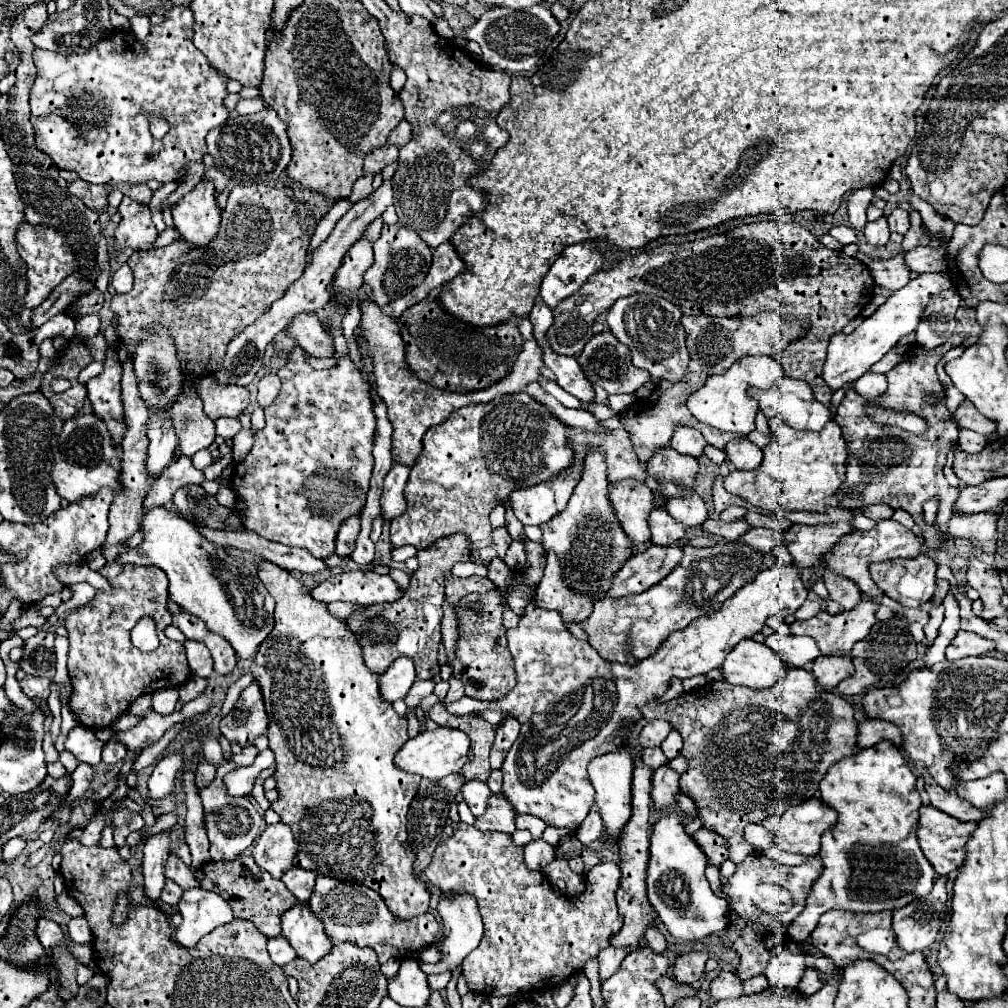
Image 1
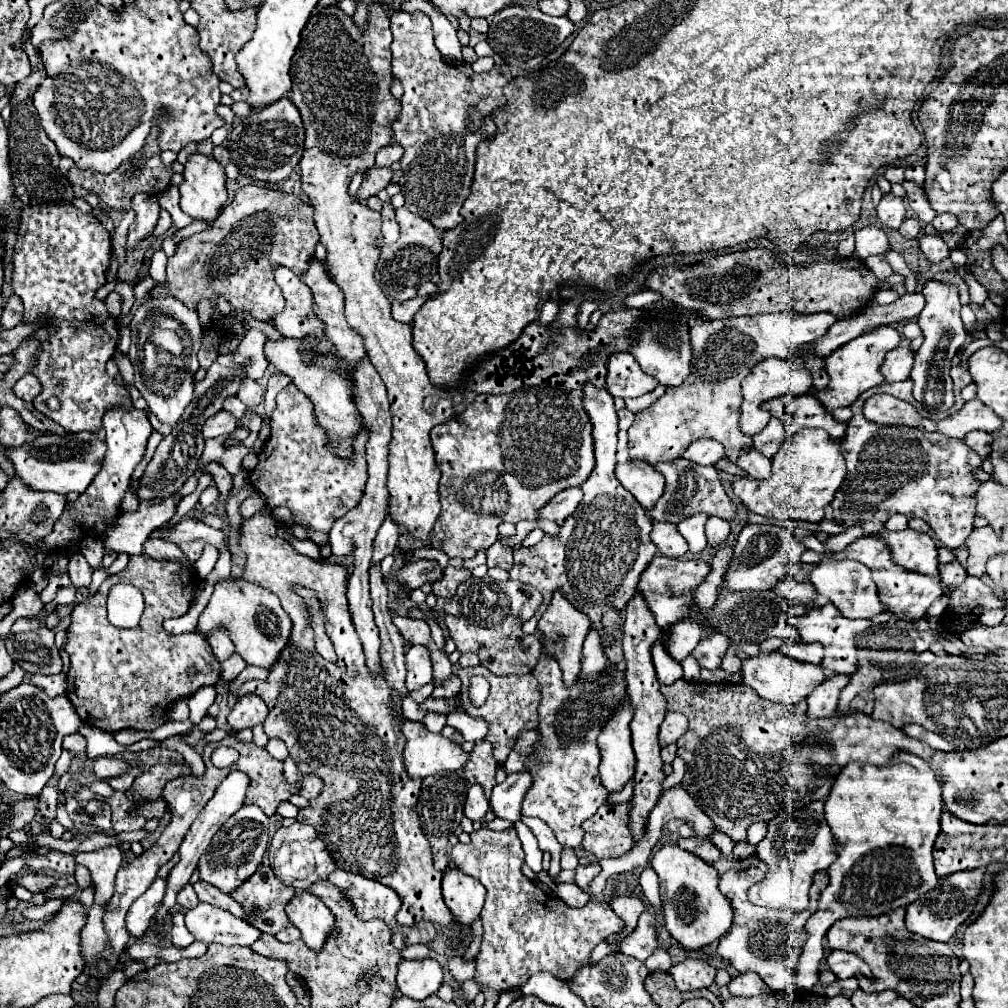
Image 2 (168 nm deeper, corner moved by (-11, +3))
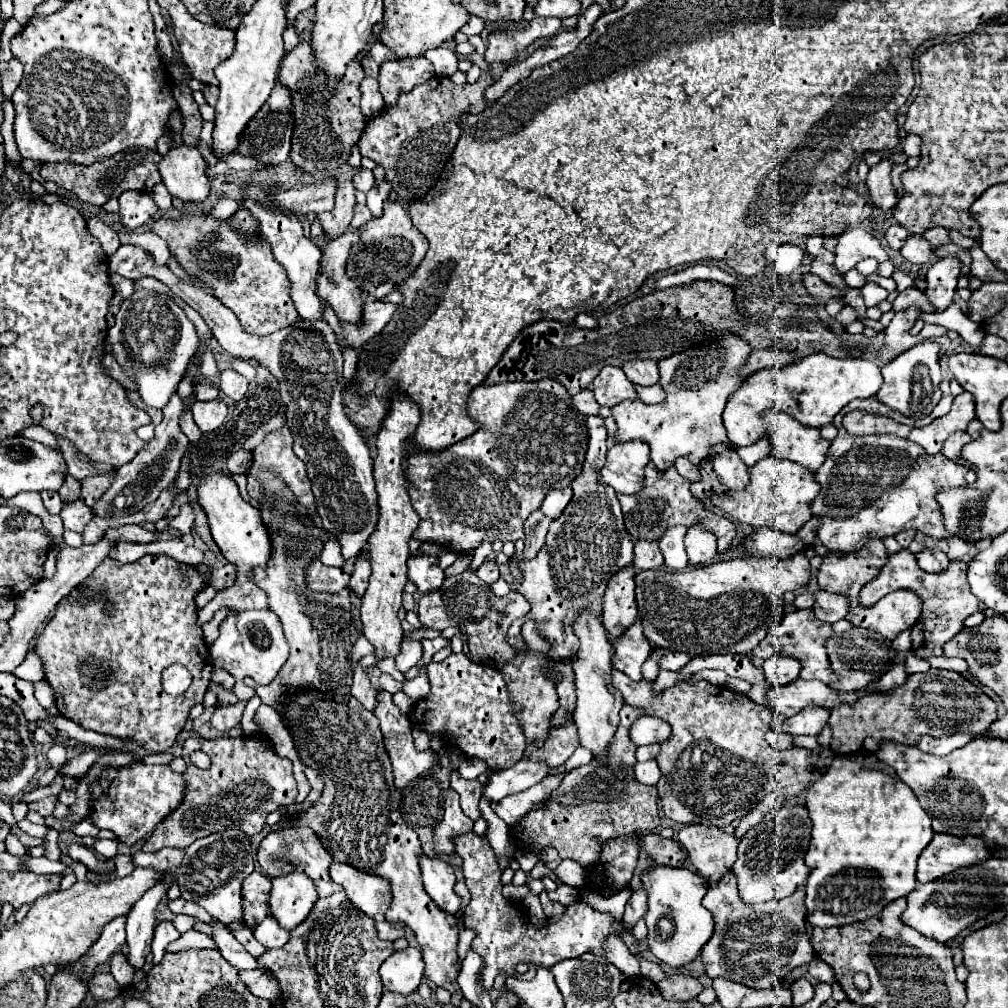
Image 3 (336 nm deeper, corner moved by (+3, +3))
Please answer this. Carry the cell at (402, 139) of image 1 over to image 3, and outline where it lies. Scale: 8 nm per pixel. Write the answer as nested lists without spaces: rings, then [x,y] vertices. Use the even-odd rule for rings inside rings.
[[[359,169],[355,175],[353,175],[353,185],[355,185],[355,189],[359,189],[359,191],[369,191],[371,187],[373,187],[373,183],[375,183],[375,177],[373,177],[373,171],[371,169]]]

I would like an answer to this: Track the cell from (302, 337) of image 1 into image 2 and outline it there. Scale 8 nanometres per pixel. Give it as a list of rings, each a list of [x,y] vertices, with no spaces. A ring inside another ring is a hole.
[[[279,267],[275,273],[277,285],[285,295],[285,309],[273,319],[275,329],[283,333],[283,337],[323,337],[325,323],[313,313],[313,293],[311,289],[287,267]]]

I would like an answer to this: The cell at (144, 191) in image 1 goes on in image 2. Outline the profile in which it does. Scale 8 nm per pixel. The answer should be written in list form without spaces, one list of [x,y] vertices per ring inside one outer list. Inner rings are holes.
[[[151,135],[147,137],[147,145],[143,149],[143,153],[139,153],[139,157],[131,159],[131,161],[125,161],[119,169],[115,169],[115,173],[109,173],[107,177],[103,177],[101,173],[91,173],[91,171],[83,171],[83,169],[77,169],[73,167],[69,173],[67,173],[67,179],[73,183],[73,185],[81,185],[83,189],[87,191],[93,191],[103,205],[111,207],[111,209],[123,209],[127,211],[129,209],[129,203],[131,203],[131,197],[135,193],[151,193],[151,195],[159,195],[161,191],[165,191],[169,187],[169,175],[175,173],[175,169],[167,171],[161,163],[161,157],[159,157],[159,141],[155,141]],[[135,167],[141,167],[141,173],[135,169]]]

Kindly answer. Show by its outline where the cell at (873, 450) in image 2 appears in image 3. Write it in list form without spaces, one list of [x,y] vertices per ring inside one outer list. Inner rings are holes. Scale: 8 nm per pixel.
[[[843,427],[839,429],[837,439],[831,443],[827,459],[815,475],[817,483],[821,485],[821,491],[811,505],[811,513],[821,519],[819,541],[831,551],[855,553],[861,551],[869,539],[885,539],[889,535],[897,535],[903,529],[917,529],[929,537],[947,539],[949,533],[945,533],[941,521],[941,507],[935,501],[935,493],[947,485],[963,485],[965,473],[969,469],[949,461],[941,453],[927,455],[925,449],[921,449],[917,443],[905,439],[897,441],[897,437],[885,435],[885,439],[879,439],[879,445],[869,443],[873,441],[865,437],[849,437],[849,433],[845,433]]]

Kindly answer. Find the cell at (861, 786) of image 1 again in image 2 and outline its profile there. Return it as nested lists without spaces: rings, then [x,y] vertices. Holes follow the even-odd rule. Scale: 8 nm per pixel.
[[[849,763],[837,775],[833,789],[825,801],[825,819],[837,839],[837,859],[829,867],[829,885],[821,891],[819,907],[807,921],[807,941],[797,967],[797,987],[811,991],[819,981],[819,961],[823,957],[823,937],[827,929],[845,917],[869,917],[883,915],[899,907],[907,907],[923,893],[939,885],[939,877],[933,867],[933,843],[939,833],[939,817],[943,811],[941,787],[931,769],[915,769],[913,765],[887,765],[887,767],[857,767]]]

